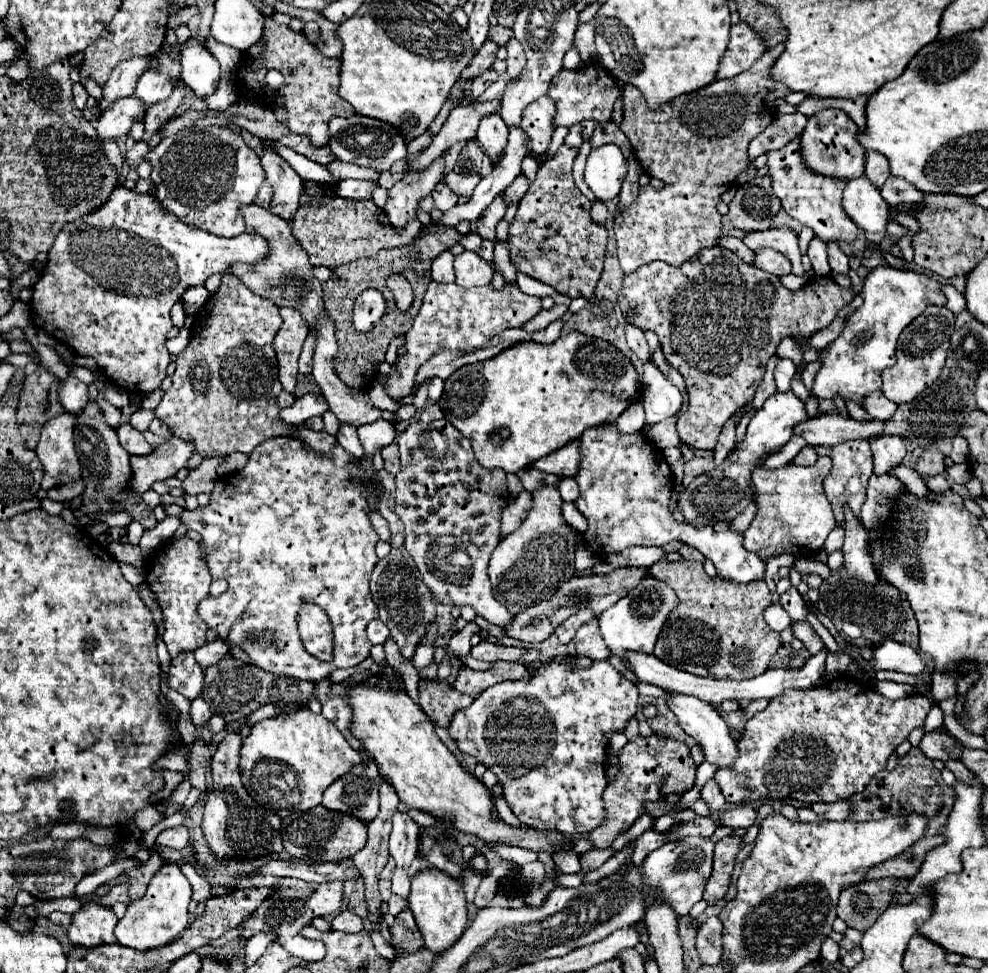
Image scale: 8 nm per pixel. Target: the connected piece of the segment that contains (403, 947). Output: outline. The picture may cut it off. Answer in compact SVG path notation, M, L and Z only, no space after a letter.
M409 909L401 911L395 917L395 923L391 927L391 945L397 951L419 951L423 949L423 937L415 925L413 913Z

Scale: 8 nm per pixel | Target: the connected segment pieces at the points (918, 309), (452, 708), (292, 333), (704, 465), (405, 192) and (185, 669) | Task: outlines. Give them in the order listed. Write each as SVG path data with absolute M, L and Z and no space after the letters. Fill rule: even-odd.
M889 265L877 267L867 275L861 295L863 295L863 305L847 319L841 337L819 351L819 359L823 363L821 363L821 369L817 371L817 397L821 397L821 399L831 399L835 393L841 393L843 399L855 399L855 403L861 403L861 399L865 395L881 389L881 369L895 365L895 347L897 347L897 339L899 339L901 331L915 317L919 317L929 305L943 307L947 303L939 281L935 281L923 273L893 269Z
M437 679L419 681L419 705L439 727L449 727L455 711L469 707L473 697L459 693L453 685Z
M279 309L283 325L273 339L279 361L279 381L285 391L293 393L297 383L297 359L307 337L307 321L295 309Z
M693 449L693 459L685 463L683 487L687 487L695 477L711 471L713 467L715 467L715 463L713 463L713 451L697 451L697 449Z
M439 157L435 163L431 163L431 167L407 173L389 189L389 197L383 211L387 213L393 227L405 227L409 219L417 217L415 211L419 207L419 199L431 195L439 179L443 179L443 169L445 159Z
M191 651L179 653L169 667L169 687L187 699L197 699L203 689L203 669Z

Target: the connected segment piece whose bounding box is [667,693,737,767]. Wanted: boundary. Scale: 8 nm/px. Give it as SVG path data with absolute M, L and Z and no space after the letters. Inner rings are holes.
M671 693L671 697L667 699L667 705L669 709L675 713L677 717L677 723L681 725L681 729L691 735L705 751L705 759L709 763L717 763L721 767L727 767L735 761L737 757L737 743L735 739L731 737L731 731L729 727L725 725L725 721L721 719L721 715L717 713L717 709L707 703L707 701L701 701L701 699L695 699L691 695L679 695L679 693Z

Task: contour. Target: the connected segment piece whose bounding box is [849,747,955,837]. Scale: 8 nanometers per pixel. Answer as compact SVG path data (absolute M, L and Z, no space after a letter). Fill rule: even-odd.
M913 747L903 759L899 759L899 765L893 771L881 771L877 773L871 783L865 787L863 793L849 797L853 811L849 819L855 821L871 821L871 819L885 819L885 817L903 817L909 813L921 813L929 819L925 835L937 835L943 831L947 823L947 815L951 813L951 807L955 803L955 789L945 785L941 779L941 771L933 767L933 761L923 755L919 747Z

